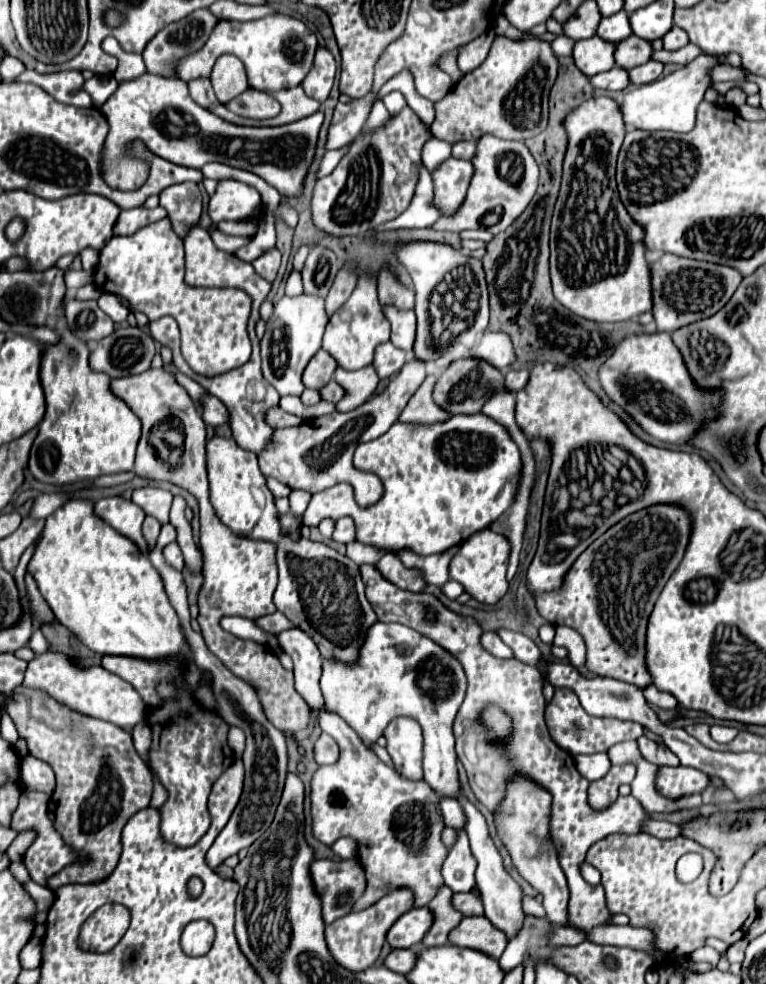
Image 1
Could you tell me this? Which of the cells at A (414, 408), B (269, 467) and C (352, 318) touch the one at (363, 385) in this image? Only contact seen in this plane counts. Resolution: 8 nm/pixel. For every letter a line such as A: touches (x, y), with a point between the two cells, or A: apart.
A: apart
B: touches (357, 407)
C: touches (353, 370)

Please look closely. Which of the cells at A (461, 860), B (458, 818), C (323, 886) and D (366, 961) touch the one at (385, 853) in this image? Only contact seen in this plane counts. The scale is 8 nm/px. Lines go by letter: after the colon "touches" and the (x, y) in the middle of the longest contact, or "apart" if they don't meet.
A: touches (442, 866)
B: touches (441, 812)
C: touches (365, 882)
D: touches (385, 895)

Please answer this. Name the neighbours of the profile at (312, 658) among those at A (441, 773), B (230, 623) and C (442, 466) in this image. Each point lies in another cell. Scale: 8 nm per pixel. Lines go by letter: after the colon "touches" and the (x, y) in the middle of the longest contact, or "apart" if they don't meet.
A: touches (319, 683)
B: touches (278, 642)
C: apart

